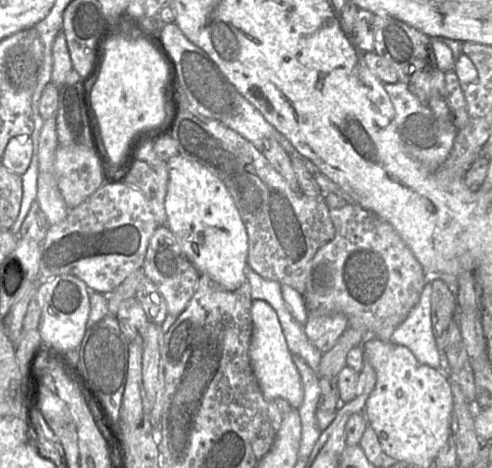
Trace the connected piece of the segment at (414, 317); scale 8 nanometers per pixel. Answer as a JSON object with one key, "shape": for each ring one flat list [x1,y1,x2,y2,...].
{"shape":[[427,282,419,303,391,335,395,344,406,346,425,365,445,371,444,358,436,343,431,317,432,283]]}

